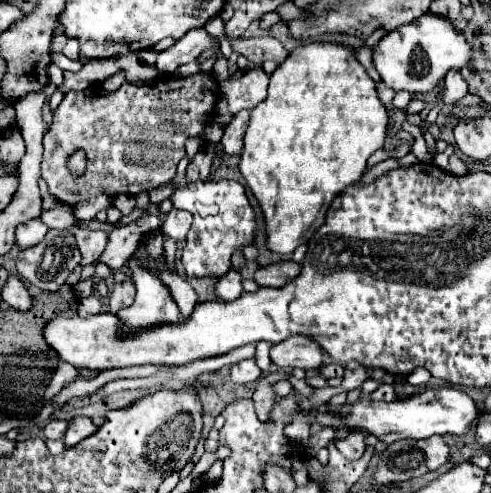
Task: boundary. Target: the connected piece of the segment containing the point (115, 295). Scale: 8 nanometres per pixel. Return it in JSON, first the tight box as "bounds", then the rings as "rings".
{"bounds":[109,274,135,314],"rings":[[[127,274],[121,284],[115,284],[115,286],[113,286],[113,292],[111,292],[111,296],[109,296],[111,312],[115,314],[119,308],[131,306],[131,304],[133,304],[133,298],[135,298],[135,286],[133,286],[131,276]]]}

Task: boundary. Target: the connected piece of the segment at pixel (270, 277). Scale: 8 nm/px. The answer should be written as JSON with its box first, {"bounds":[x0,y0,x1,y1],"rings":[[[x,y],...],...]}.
{"bounds":[253,262,301,288],"rings":[[[277,262],[265,268],[259,268],[253,276],[253,280],[257,282],[257,286],[263,288],[281,288],[287,282],[291,282],[297,274],[299,274],[301,266],[295,262]]]}

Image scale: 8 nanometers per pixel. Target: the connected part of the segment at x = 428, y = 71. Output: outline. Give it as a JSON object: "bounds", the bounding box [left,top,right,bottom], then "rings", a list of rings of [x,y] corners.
{"bounds":[373,14,471,94],"rings":[[[431,14],[387,32],[373,46],[373,64],[381,80],[395,92],[407,90],[411,94],[431,92],[449,70],[459,70],[467,64],[469,56],[471,48],[465,44],[463,34],[447,24],[447,20],[439,20],[439,16]]]}

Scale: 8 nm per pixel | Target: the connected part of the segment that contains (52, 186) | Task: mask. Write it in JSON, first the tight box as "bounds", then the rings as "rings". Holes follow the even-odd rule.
{"bounds":[41,74,215,206],"rings":[[[193,74],[187,78],[161,78],[151,86],[133,86],[121,84],[117,92],[105,92],[99,86],[91,88],[89,92],[67,92],[61,106],[55,110],[53,124],[43,138],[43,162],[41,162],[41,176],[45,178],[49,192],[55,194],[63,204],[75,206],[81,200],[89,200],[93,196],[105,194],[109,198],[117,194],[131,194],[137,196],[139,192],[153,190],[165,182],[169,182],[175,172],[179,160],[185,156],[185,140],[189,136],[199,136],[203,132],[205,120],[209,112],[215,108],[215,80],[211,74]],[[83,150],[87,156],[85,172],[81,174],[81,184],[67,168],[67,158],[75,152]]]}

